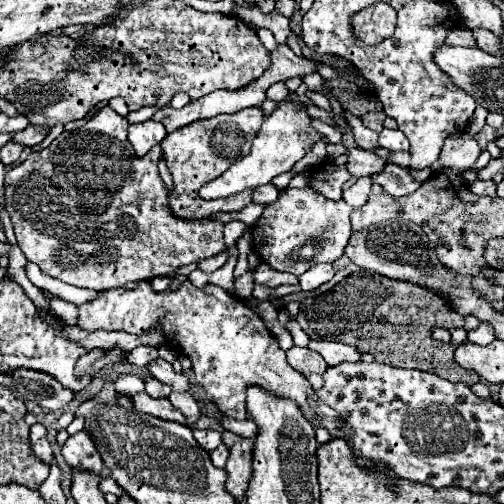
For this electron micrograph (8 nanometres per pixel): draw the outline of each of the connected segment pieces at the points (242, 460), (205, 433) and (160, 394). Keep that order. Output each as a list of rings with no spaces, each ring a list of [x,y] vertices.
[[[240,440],[230,448],[230,458],[226,462],[226,490],[236,498],[242,500],[252,478],[252,448],[254,440]]]
[[[194,428],[194,438],[200,444],[200,448],[206,450],[206,452],[212,452],[214,448],[218,448],[222,444],[222,436],[216,430],[198,430],[198,428]]]
[[[146,376],[144,378],[144,386],[146,386],[146,394],[150,394],[152,398],[168,398],[170,392],[172,392],[166,384],[156,380],[154,376]]]

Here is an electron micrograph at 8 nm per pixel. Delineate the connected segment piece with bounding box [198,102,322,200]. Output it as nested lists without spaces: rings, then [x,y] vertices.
[[[280,102],[276,112],[266,118],[260,132],[254,138],[252,150],[248,156],[236,160],[222,176],[216,180],[204,184],[198,190],[198,196],[204,200],[216,200],[216,198],[228,198],[232,194],[238,194],[242,190],[254,190],[264,184],[268,184],[274,176],[292,170],[292,166],[312,148],[312,144],[322,138],[312,126],[312,118],[306,114],[306,106],[300,102]]]

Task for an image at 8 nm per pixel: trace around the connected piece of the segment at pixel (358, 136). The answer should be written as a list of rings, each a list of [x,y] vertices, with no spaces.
[[[344,112],[342,116],[344,116],[346,124],[352,128],[352,134],[354,134],[356,144],[358,144],[360,148],[364,148],[364,150],[374,150],[374,148],[376,148],[376,132],[364,128],[362,120],[356,118],[356,116],[350,114],[350,112]]]

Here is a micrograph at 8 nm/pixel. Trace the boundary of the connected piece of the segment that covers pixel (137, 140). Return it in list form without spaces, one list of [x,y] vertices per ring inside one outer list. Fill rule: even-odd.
[[[148,120],[142,124],[130,124],[128,128],[128,140],[134,146],[136,156],[144,156],[152,146],[160,144],[164,136],[166,136],[166,130],[156,120]]]

